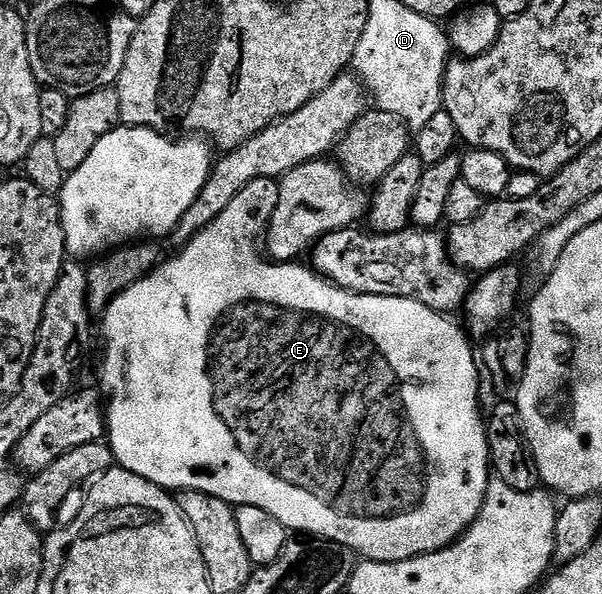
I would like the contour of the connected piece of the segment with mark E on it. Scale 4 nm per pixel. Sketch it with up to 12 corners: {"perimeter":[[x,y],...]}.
{"perimeter":[[250,180],[102,311],[106,442],[369,562],[490,477],[414,300],[258,246]]}

